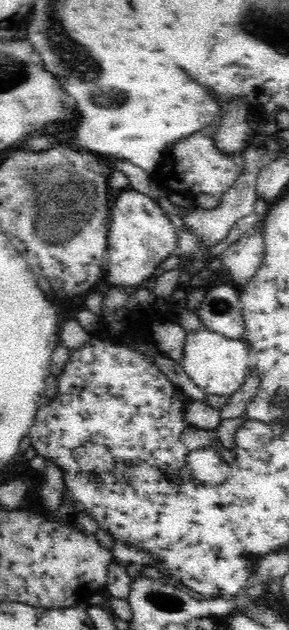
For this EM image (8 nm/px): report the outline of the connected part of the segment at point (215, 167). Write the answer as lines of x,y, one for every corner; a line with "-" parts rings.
215,123
209,127
199,129
187,139
181,139
175,143
175,147
169,151
169,155
153,173
155,181
160,187
166,189
169,195
189,201
198,195
213,195
221,197
244,173
243,150
231,154
221,152
215,146
213,133
217,133

